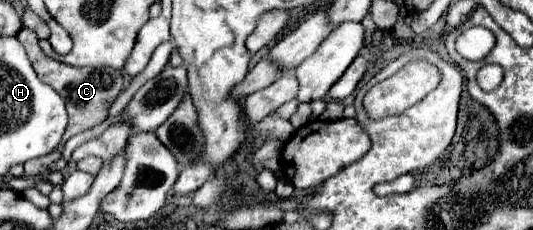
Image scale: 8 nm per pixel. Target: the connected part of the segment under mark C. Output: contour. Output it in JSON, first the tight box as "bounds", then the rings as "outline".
{"bounds":[18,28,124,176],"outline":[[[22,28],[18,32],[18,40],[22,42],[22,46],[26,48],[28,52],[28,58],[38,74],[38,78],[46,84],[50,84],[66,102],[66,110],[68,110],[68,116],[70,116],[70,122],[68,122],[68,128],[62,136],[62,144],[52,150],[52,154],[46,154],[44,158],[36,158],[32,162],[26,162],[24,164],[24,170],[26,170],[26,176],[38,176],[38,174],[44,174],[48,170],[48,166],[60,158],[60,152],[62,152],[62,146],[64,142],[74,136],[74,134],[80,134],[84,130],[90,130],[92,126],[104,122],[108,118],[108,106],[110,102],[116,100],[116,96],[124,90],[124,76],[120,70],[116,68],[110,68],[110,66],[104,66],[104,68],[76,68],[76,66],[68,66],[68,64],[62,64],[62,62],[56,62],[52,58],[48,58],[40,46],[38,46],[38,38],[32,30],[28,28]]]}

